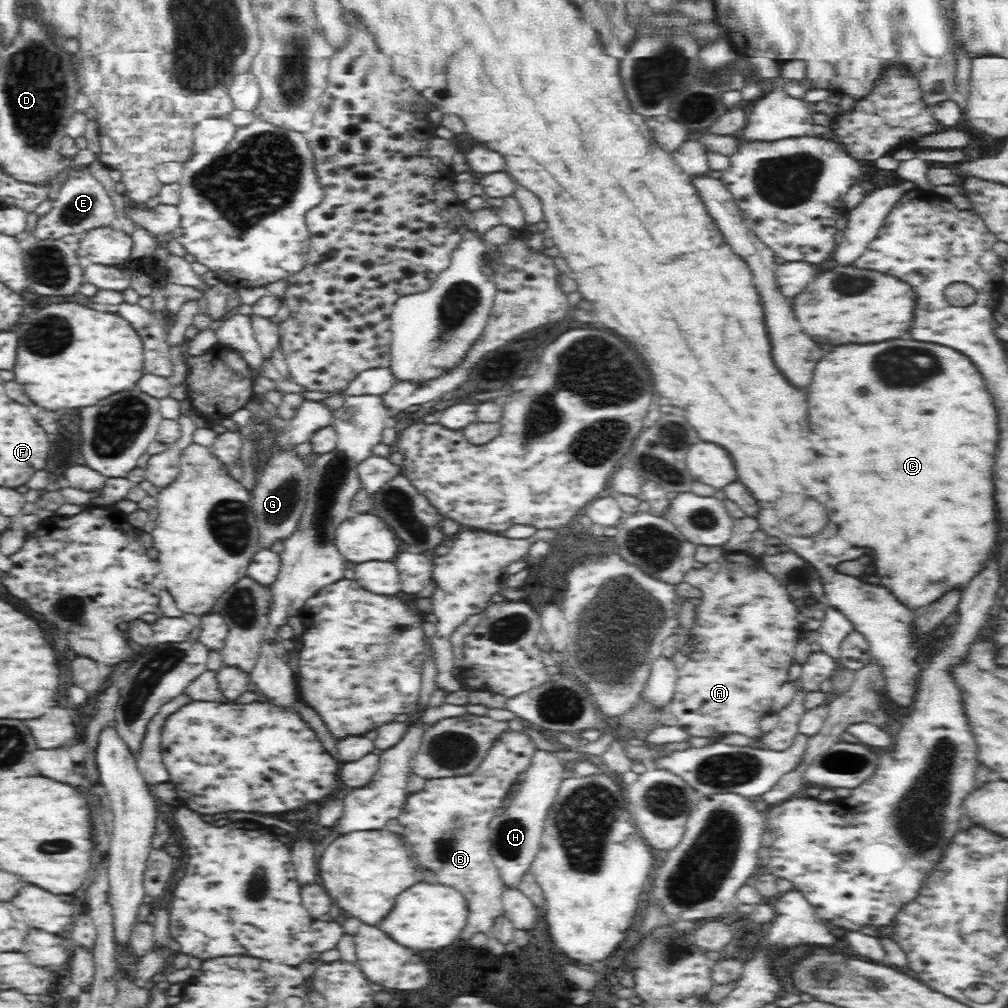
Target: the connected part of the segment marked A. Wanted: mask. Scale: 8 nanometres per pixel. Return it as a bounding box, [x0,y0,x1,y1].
[670,554,799,739]

